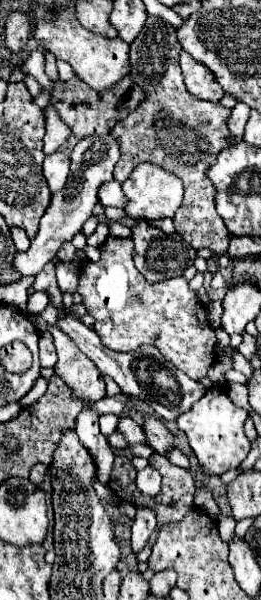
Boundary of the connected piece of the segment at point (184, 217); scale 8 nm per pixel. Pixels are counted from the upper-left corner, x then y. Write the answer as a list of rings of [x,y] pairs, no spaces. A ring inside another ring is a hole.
[[[149,16],[143,32],[135,38],[129,50],[129,78],[143,86],[145,98],[123,122],[111,130],[121,144],[121,160],[115,168],[115,180],[125,182],[133,168],[141,162],[159,164],[167,172],[181,178],[185,198],[173,216],[175,232],[179,232],[179,236],[195,250],[209,248],[215,254],[225,254],[231,232],[215,212],[215,188],[205,172],[207,166],[215,162],[219,150],[229,146],[227,138],[231,138],[231,132],[227,130],[227,118],[231,110],[223,108],[221,104],[199,100],[187,92],[183,74],[179,70],[179,52],[181,46],[175,36],[175,28],[161,18]]]

